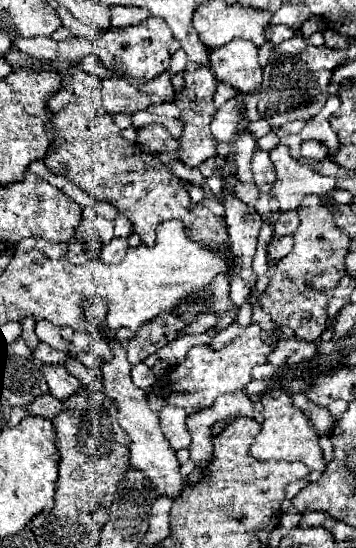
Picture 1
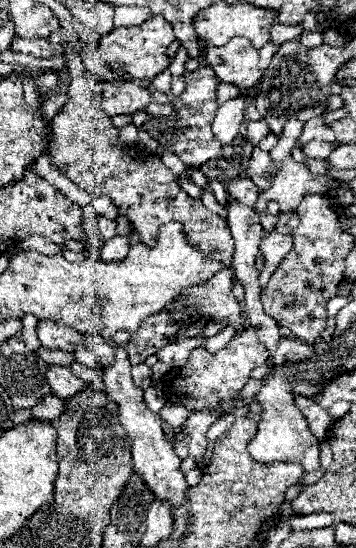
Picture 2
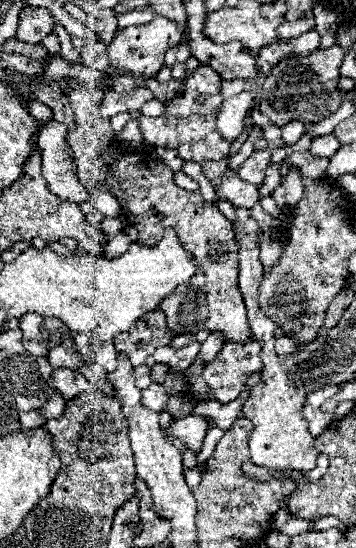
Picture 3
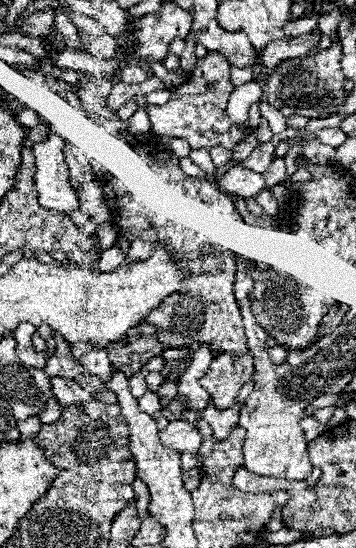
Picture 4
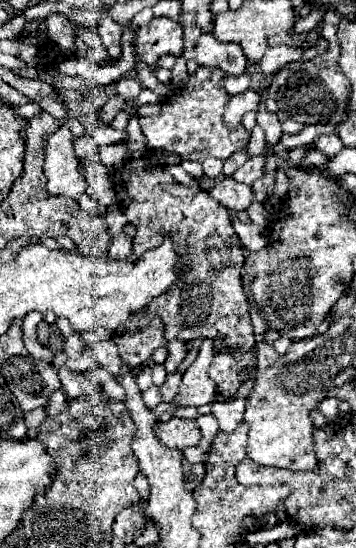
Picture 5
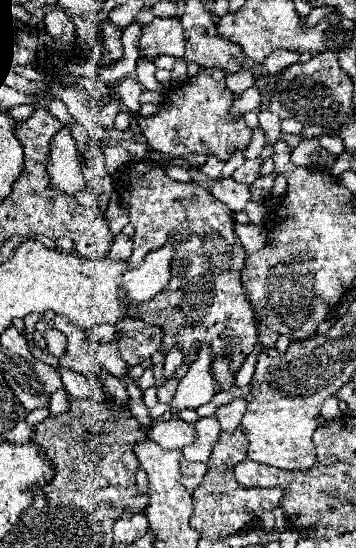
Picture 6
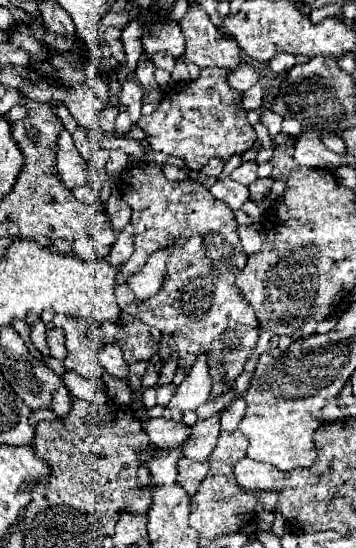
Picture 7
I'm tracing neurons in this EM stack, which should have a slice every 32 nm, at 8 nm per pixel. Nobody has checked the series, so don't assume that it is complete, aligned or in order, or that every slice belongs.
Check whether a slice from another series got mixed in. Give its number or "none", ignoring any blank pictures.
none

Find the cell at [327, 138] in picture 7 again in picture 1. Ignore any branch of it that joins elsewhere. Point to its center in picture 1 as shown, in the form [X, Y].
[309, 149]

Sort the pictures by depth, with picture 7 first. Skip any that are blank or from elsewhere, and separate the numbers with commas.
7, 6, 5, 4, 3, 2, 1

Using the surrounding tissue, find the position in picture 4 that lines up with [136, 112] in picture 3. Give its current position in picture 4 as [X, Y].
[143, 101]

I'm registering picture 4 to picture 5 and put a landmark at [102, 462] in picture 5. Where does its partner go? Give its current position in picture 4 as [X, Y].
[101, 464]

